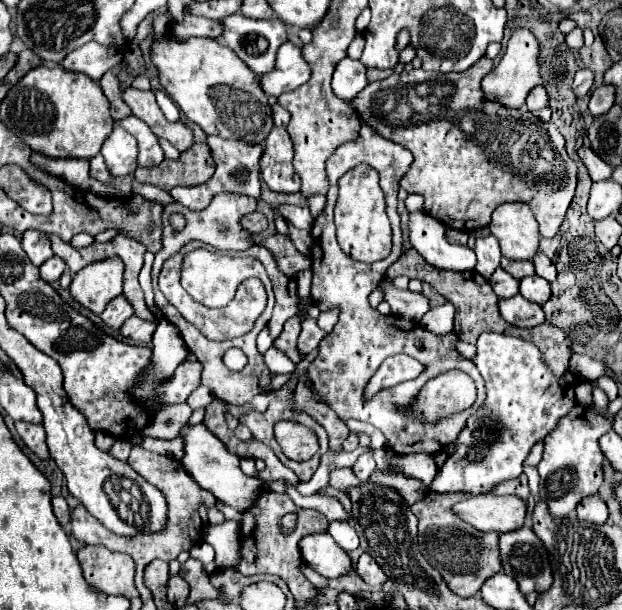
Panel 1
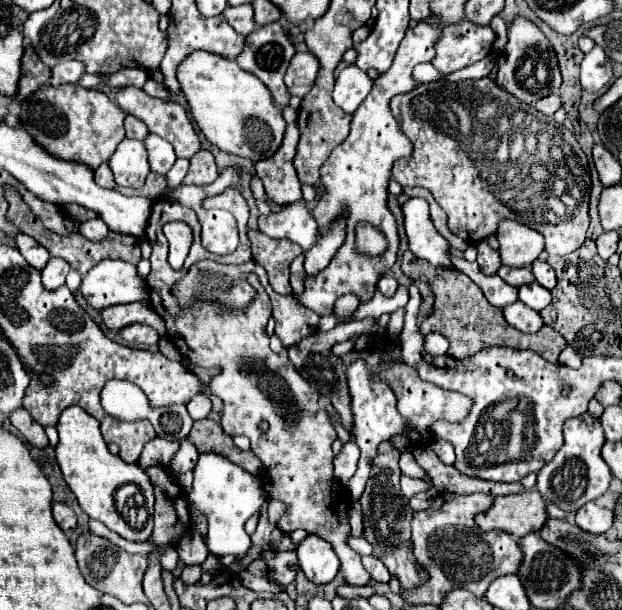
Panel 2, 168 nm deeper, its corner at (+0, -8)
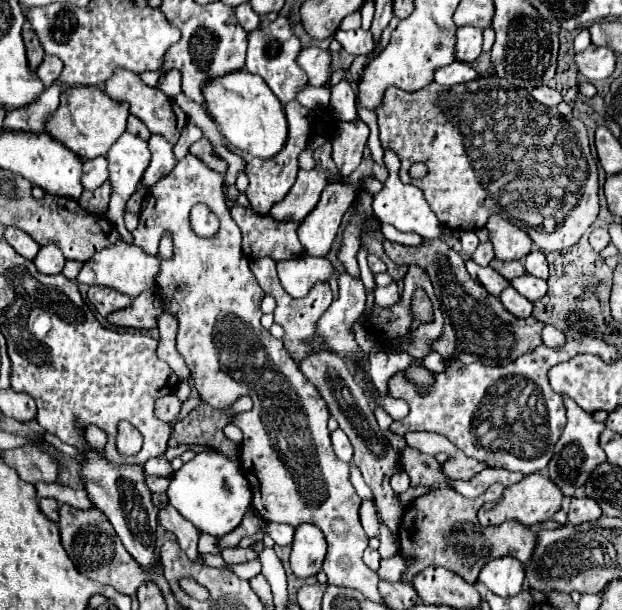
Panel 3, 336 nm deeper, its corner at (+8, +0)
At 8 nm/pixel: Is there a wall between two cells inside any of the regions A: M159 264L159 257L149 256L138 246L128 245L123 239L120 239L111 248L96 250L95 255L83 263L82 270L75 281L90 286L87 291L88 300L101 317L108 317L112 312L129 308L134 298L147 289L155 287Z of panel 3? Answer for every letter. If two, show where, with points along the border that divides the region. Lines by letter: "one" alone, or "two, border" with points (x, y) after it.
A: two, border (90, 287), (93, 285), (112, 287), (127, 294), (132, 299)

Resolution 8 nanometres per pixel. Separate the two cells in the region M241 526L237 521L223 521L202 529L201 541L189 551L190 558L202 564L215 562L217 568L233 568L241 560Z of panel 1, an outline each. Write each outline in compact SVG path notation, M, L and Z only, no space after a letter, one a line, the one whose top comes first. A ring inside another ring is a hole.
M223 521L202 529L201 541L214 548L217 568L233 568L241 560L241 526L237 521Z
M200 541L200 543L195 544L192 549L189 551L190 558L195 558L202 564L208 564L213 562L215 559L215 551L210 544L207 542Z

